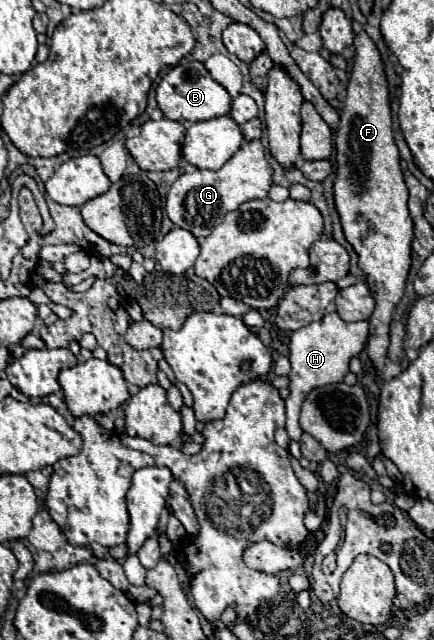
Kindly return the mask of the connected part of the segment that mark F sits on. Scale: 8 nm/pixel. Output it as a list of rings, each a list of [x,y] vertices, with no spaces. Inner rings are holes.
[[[352,23],[354,29],[354,47],[356,59],[352,77],[346,87],[346,105],[340,113],[340,125],[336,133],[336,181],[334,181],[334,205],[340,215],[340,223],[344,229],[346,241],[358,253],[358,267],[366,275],[372,297],[376,299],[376,309],[370,317],[370,337],[368,337],[368,355],[374,363],[374,369],[380,373],[382,363],[386,359],[388,349],[388,325],[392,321],[392,311],[396,303],[404,295],[404,285],[410,269],[410,251],[412,251],[412,235],[414,221],[408,211],[408,187],[404,183],[404,175],[400,169],[400,153],[392,135],[392,115],[388,103],[388,83],[382,67],[380,53],[372,39],[364,33],[360,23]]]

